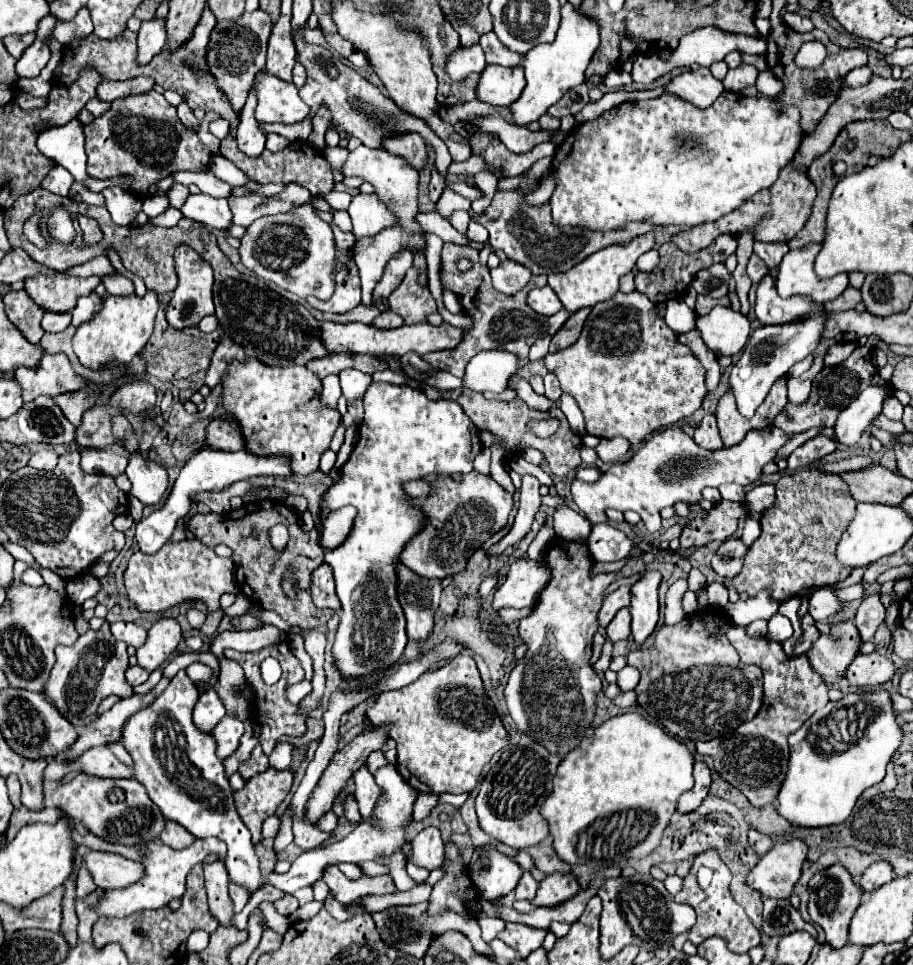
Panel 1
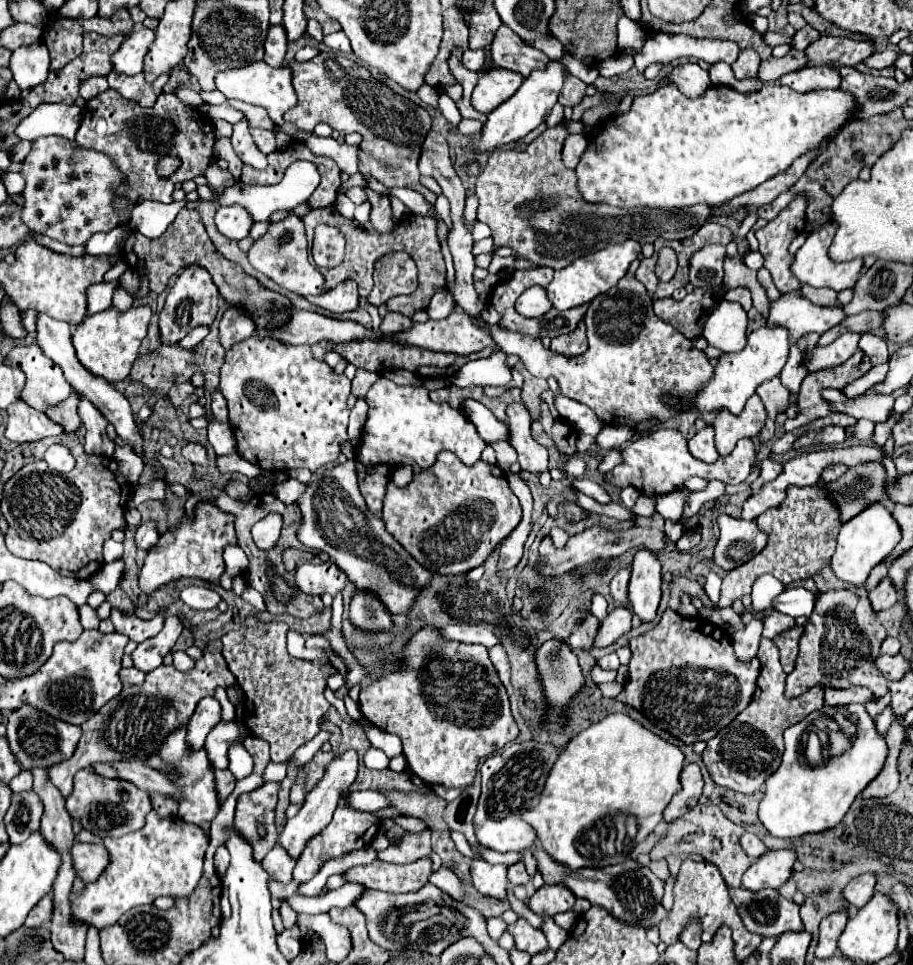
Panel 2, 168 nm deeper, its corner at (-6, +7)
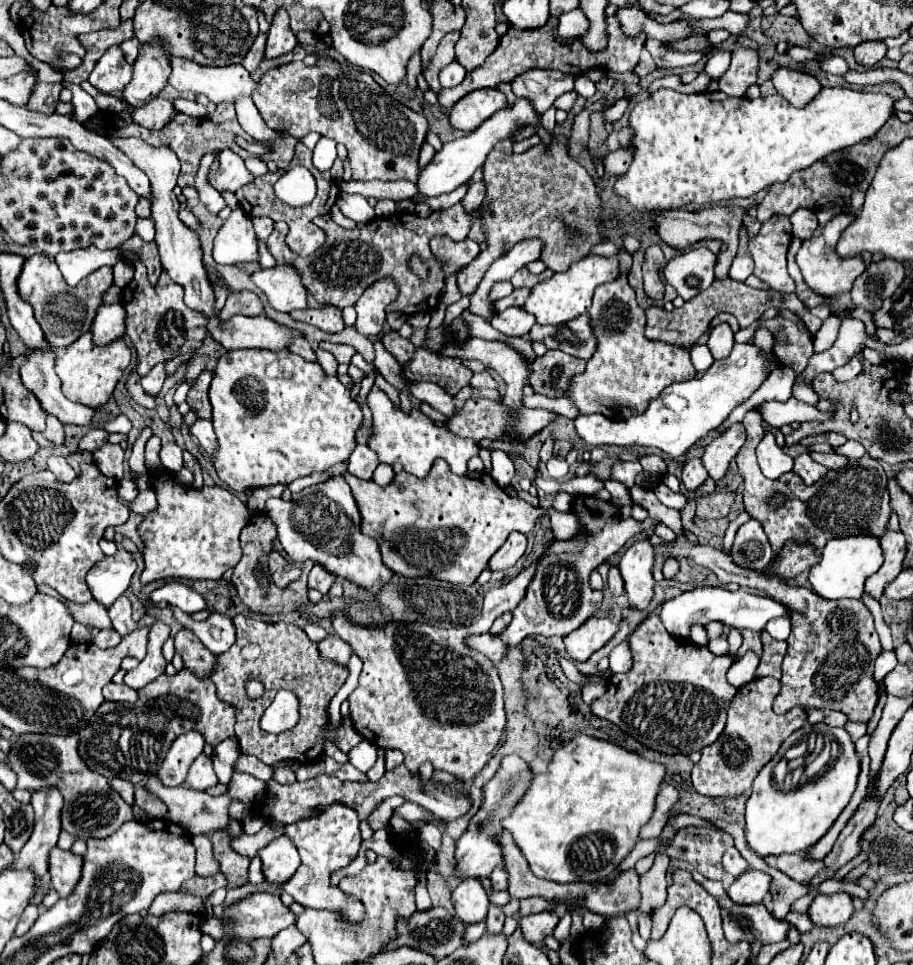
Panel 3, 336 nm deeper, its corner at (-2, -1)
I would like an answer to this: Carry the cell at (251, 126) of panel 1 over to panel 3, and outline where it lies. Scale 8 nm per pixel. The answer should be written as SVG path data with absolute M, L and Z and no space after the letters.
M222 150L218 154L220 168L208 174L208 182L218 190L218 192L236 192L242 188L246 182L252 182L254 176L246 170L244 160L234 154L232 150Z

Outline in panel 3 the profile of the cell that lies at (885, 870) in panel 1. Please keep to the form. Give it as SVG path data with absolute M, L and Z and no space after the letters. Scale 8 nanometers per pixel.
M846 892L838 894L820 894L808 908L808 916L816 926L834 926L834 922L848 922L854 906L852 898Z

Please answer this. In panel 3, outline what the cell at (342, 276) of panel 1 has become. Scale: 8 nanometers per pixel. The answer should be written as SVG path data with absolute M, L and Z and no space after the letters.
M326 306L322 310L294 310L290 314L294 320L298 322L306 322L306 324L312 324L328 334L338 334L344 330L344 322L342 322L342 312L338 308L332 308L332 306Z

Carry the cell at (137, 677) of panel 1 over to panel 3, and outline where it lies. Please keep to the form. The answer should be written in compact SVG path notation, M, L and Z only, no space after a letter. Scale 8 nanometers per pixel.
M114 682L106 684L102 694L110 702L136 702L136 698L138 698L136 690L130 690L126 684L114 684Z

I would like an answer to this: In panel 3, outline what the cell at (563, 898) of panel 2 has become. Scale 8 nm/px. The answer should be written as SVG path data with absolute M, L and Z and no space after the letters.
M530 914L520 920L520 930L524 940L530 944L540 944L546 936L552 934L558 924L558 914Z

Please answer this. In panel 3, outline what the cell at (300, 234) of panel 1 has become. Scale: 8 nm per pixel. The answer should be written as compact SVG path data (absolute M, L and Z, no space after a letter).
M278 264L276 268L260 268L252 274L252 282L268 296L274 310L292 312L306 308L306 288L300 282L298 272L290 266Z

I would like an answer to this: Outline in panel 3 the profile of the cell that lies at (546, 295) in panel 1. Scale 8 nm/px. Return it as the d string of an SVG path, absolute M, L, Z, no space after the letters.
M508 308L504 312L496 312L490 318L490 324L504 336L508 338L516 338L516 336L524 336L530 332L530 328L536 324L534 318L530 318L530 314L526 314L522 308Z

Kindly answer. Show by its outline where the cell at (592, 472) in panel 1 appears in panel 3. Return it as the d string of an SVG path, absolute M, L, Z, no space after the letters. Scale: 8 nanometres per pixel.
M618 462L618 464L612 466L612 470L614 470L612 478L620 480L626 486L632 488L634 486L634 478L642 472L642 466L640 466L640 462Z

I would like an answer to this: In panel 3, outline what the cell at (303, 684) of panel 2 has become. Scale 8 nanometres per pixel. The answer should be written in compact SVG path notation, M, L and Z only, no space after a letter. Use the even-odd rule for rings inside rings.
M246 614L232 618L236 626L236 642L218 656L218 666L210 680L216 684L216 694L222 702L234 706L236 710L236 740L242 754L252 754L264 764L274 764L278 760L292 760L298 764L312 764L324 756L324 738L330 738L342 752L350 752L364 738L354 730L352 720L342 718L336 736L332 734L328 720L328 704L348 678L348 668L334 660L322 658L318 644L312 642L306 632L296 624L276 622L268 624ZM246 678L262 678L266 694L260 700L248 700L244 692ZM280 688L292 690L300 700L300 722L294 730L286 734L266 734L260 728L260 718L264 710L272 704Z

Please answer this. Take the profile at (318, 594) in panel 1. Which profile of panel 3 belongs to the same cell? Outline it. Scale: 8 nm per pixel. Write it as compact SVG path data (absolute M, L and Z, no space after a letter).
M314 564L314 568L310 570L310 574L308 574L308 586L310 588L316 588L318 592L322 592L322 594L326 594L328 590L330 590L330 586L334 584L334 580L336 580L336 576L334 574L330 574L324 566L320 566L320 564Z

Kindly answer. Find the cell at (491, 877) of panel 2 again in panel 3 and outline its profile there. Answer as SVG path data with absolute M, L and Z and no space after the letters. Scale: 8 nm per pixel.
M466 878L452 890L452 904L460 922L476 924L486 918L490 902L482 884L478 880Z

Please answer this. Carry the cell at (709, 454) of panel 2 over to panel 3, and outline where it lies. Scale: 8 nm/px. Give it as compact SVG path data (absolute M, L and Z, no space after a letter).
M690 458L684 464L680 482L688 492L696 492L698 486L702 486L706 482L706 478L708 478L708 474L706 474L706 470L702 470L702 460L700 458Z

